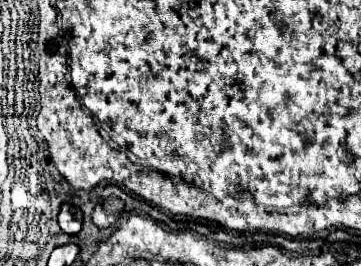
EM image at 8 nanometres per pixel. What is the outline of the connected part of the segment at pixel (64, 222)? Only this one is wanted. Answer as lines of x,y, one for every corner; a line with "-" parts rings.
64,203
60,213
58,213
58,223
60,223
60,229
68,235
76,235
82,227
82,211
76,207
76,205
70,205
70,203

